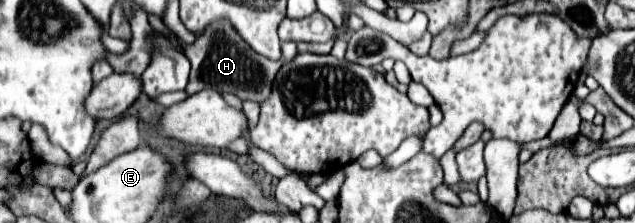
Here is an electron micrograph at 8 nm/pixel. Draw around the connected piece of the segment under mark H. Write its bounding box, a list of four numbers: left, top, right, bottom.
[149,17,281,105]

